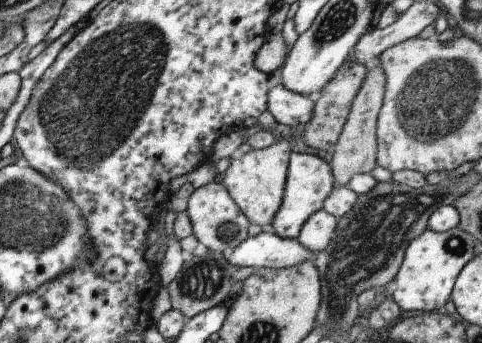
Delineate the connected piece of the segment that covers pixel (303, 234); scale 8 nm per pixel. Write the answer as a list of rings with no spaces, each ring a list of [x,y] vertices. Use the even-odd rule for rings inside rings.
[[[320,209],[305,219],[296,240],[312,253],[321,251],[330,242],[336,223],[336,218]]]

